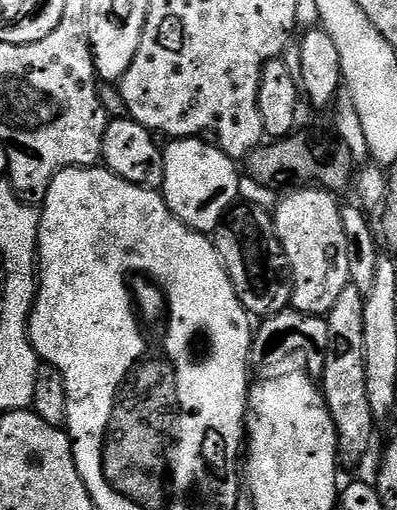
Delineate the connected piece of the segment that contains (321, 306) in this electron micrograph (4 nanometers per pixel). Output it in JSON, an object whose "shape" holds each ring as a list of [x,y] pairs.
{"shape":[[[307,185],[278,200],[273,211],[277,237],[291,266],[291,307],[302,315],[326,317],[341,289],[349,286],[349,249],[341,221],[341,203],[332,192]]]}

